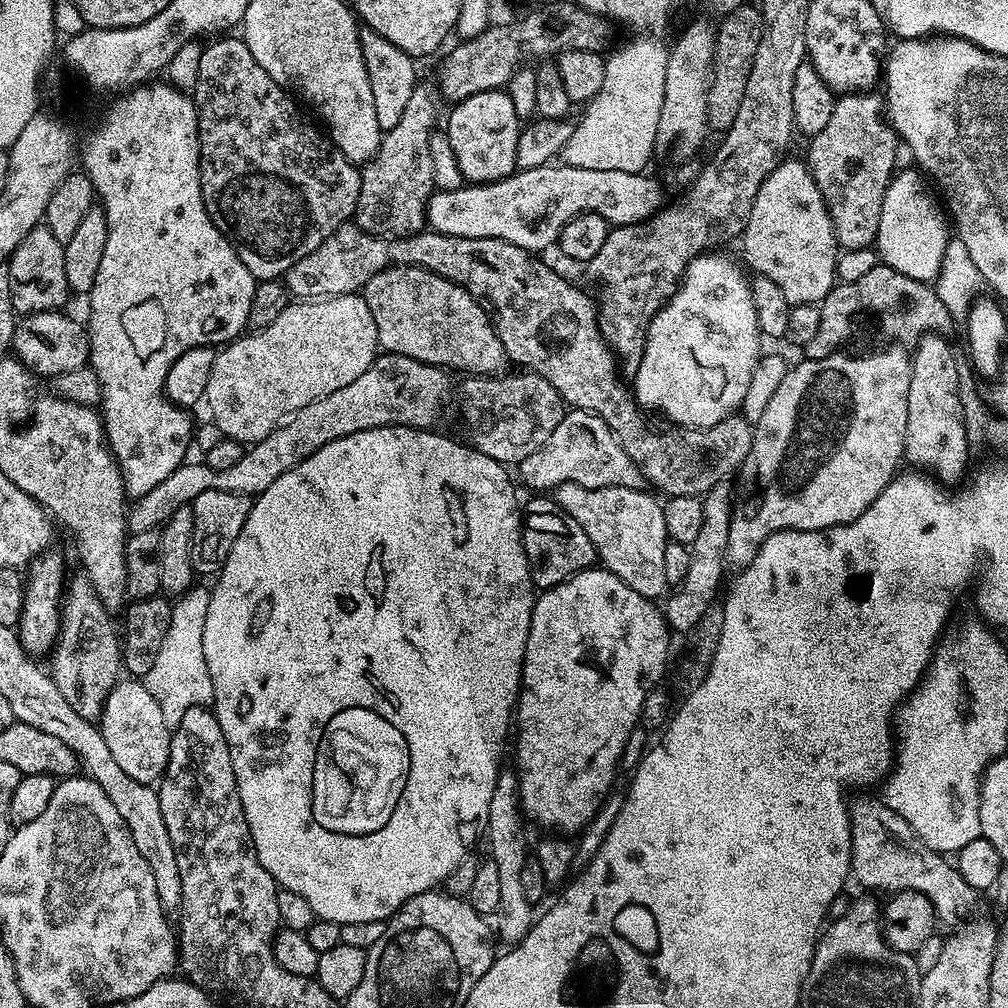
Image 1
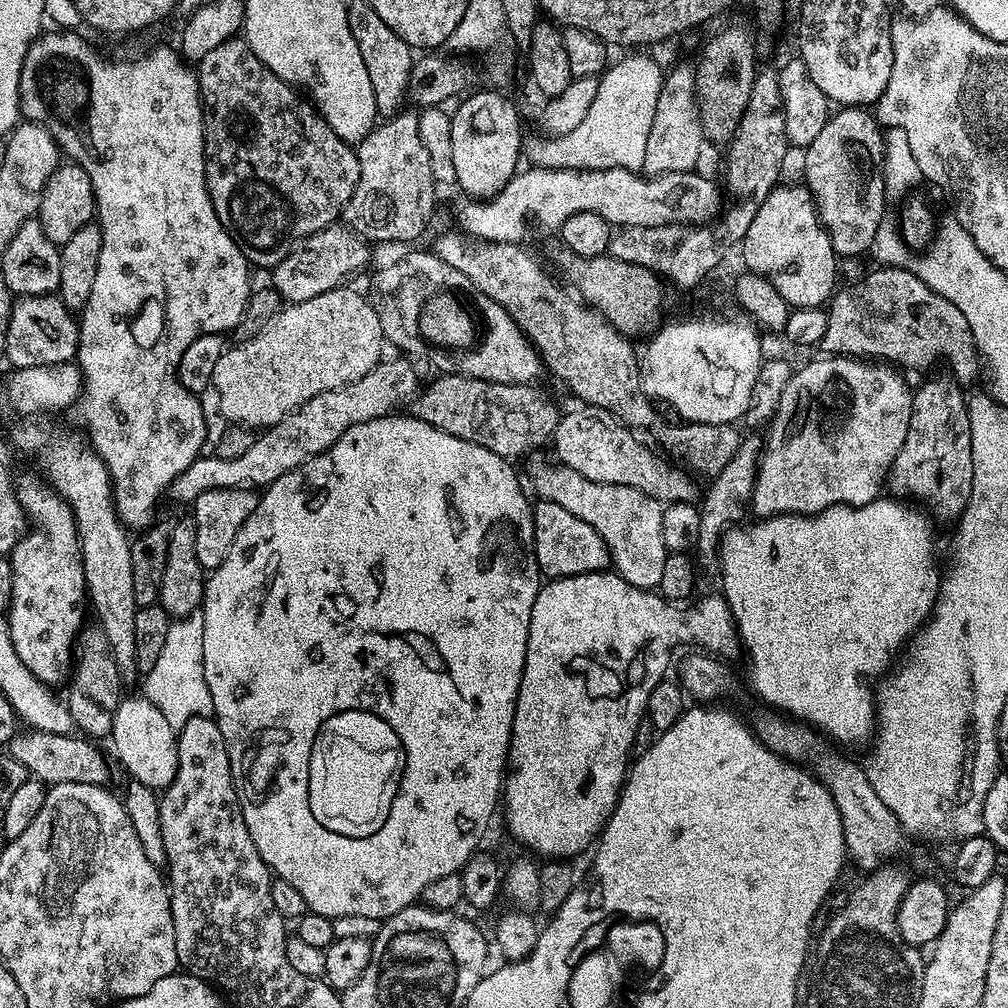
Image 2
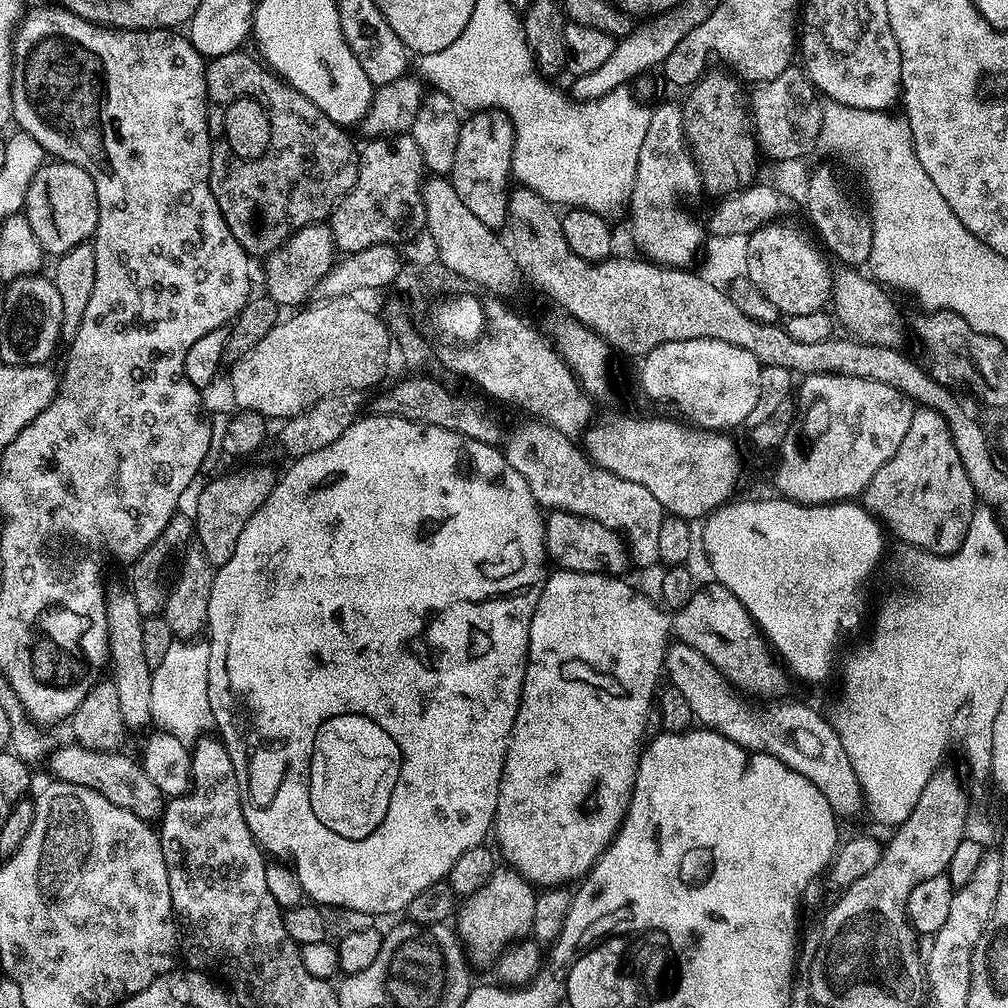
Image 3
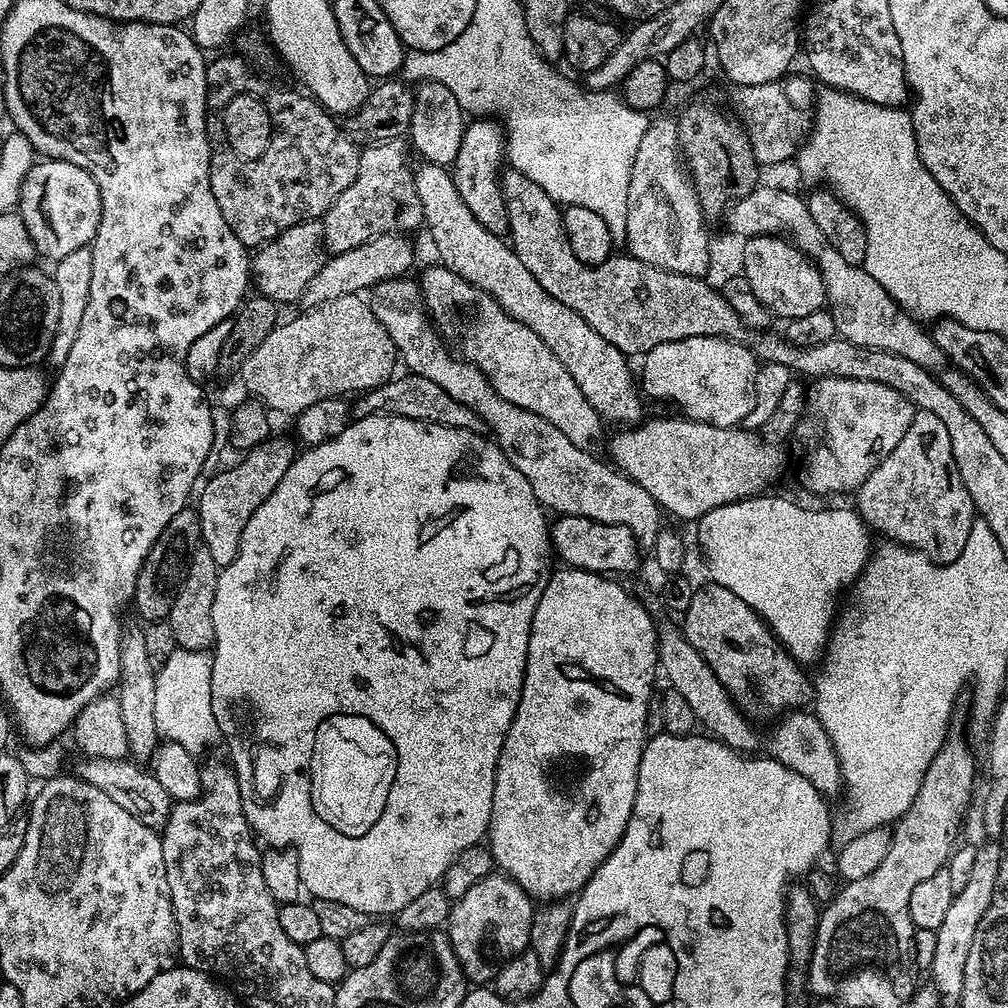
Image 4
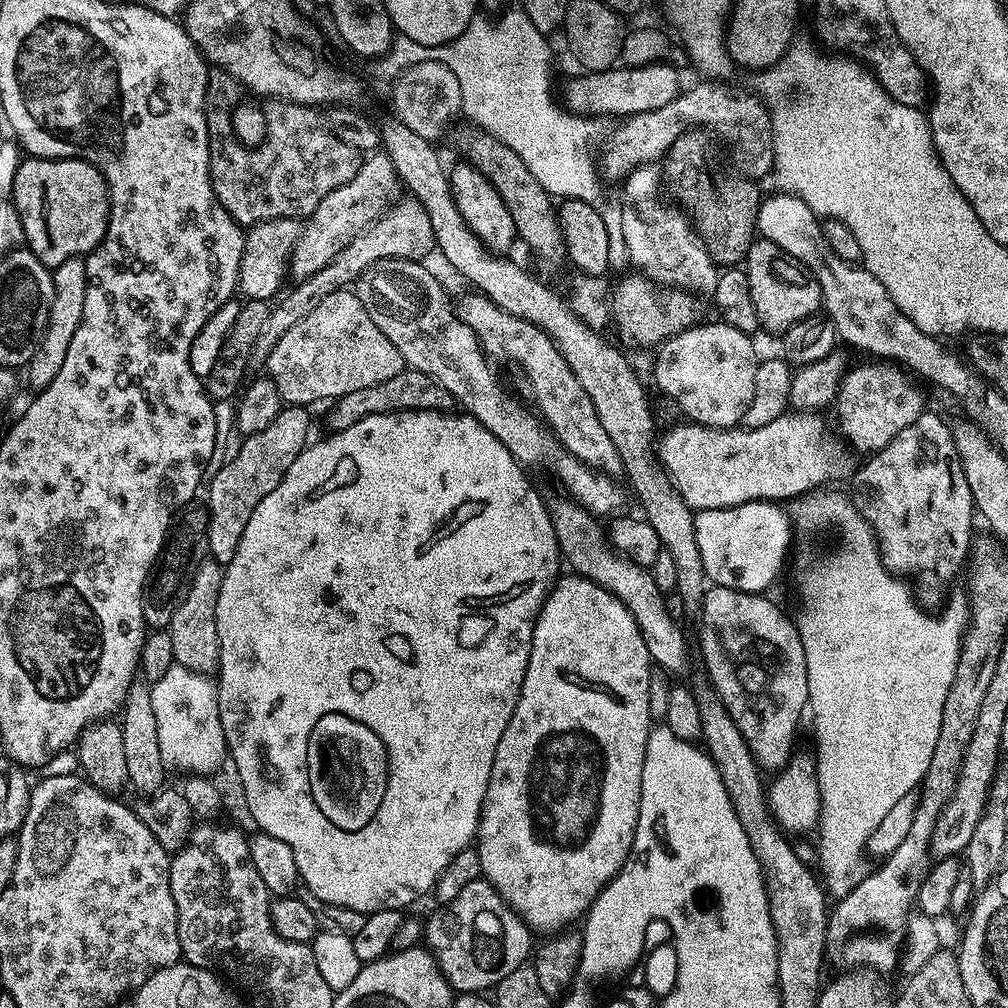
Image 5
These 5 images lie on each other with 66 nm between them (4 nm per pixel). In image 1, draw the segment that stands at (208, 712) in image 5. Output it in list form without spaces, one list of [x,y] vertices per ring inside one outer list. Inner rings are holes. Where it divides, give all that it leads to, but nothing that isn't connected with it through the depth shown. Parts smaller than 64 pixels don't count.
[[[193,586],[172,604],[170,630],[166,630],[162,650],[146,678],[147,688],[157,699],[169,726],[182,722],[182,714],[186,714],[186,710],[211,705],[214,698],[210,670],[206,670],[206,654],[202,654],[202,630],[206,626],[206,610],[210,610],[211,597],[207,587]]]

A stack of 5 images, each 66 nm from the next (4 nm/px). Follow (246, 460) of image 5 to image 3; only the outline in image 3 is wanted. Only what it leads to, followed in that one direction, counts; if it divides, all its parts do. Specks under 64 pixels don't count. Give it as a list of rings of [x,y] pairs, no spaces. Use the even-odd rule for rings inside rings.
[[[244,472],[229,480],[212,480],[196,496],[194,511],[194,536],[210,565],[214,568],[224,565],[234,554],[237,539],[242,534],[246,522],[254,518],[254,510],[270,498],[278,476],[272,472]]]

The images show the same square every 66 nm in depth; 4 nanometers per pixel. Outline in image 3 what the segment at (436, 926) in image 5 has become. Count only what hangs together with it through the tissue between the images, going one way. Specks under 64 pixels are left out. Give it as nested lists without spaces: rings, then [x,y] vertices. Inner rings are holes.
[[[500,866],[490,882],[482,886],[482,890],[467,897],[459,905],[458,935],[473,965],[491,965],[513,940],[527,937],[531,933],[536,893],[532,881],[527,880],[519,870],[511,866]]]

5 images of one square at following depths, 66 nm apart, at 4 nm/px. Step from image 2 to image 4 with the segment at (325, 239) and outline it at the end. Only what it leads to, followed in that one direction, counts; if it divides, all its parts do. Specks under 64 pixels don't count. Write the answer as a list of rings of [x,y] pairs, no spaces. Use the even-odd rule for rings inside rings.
[[[303,220],[287,228],[269,240],[267,244],[260,245],[258,251],[251,257],[250,272],[254,277],[254,284],[258,287],[259,295],[269,296],[277,305],[284,306],[299,301],[301,294],[310,286],[310,278],[318,274],[318,270],[326,259],[324,247],[324,226],[320,220]]]

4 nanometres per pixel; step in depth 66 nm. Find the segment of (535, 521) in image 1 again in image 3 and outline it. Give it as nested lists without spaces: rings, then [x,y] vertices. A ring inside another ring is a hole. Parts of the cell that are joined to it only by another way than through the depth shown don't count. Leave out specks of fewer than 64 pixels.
[[[552,510],[547,513],[544,521],[544,550],[549,561],[556,563],[555,567],[569,572],[597,572],[603,576],[625,575],[624,571],[630,568],[630,557],[626,547],[626,541],[620,533],[602,526],[602,522],[594,522],[585,516],[579,516],[573,512],[561,512]]]

